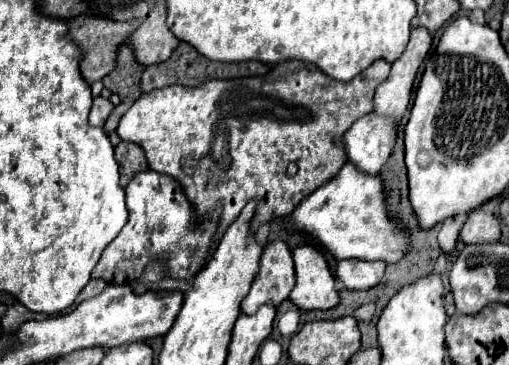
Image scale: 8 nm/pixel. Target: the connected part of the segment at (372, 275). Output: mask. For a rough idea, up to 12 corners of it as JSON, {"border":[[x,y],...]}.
{"border":[[339,260],[337,280],[349,290],[377,286],[385,262]]}

